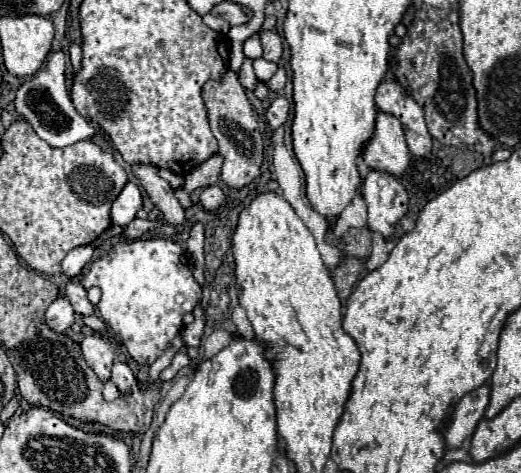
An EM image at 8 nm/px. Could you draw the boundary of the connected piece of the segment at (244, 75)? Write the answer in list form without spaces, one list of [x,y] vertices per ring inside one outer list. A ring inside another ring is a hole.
[[[248,58],[244,60],[244,64],[242,64],[240,72],[238,72],[238,80],[240,80],[240,84],[242,84],[244,88],[248,88],[248,90],[254,88],[254,84],[256,84],[258,80],[256,80],[254,70],[252,70],[252,60],[248,60]]]

